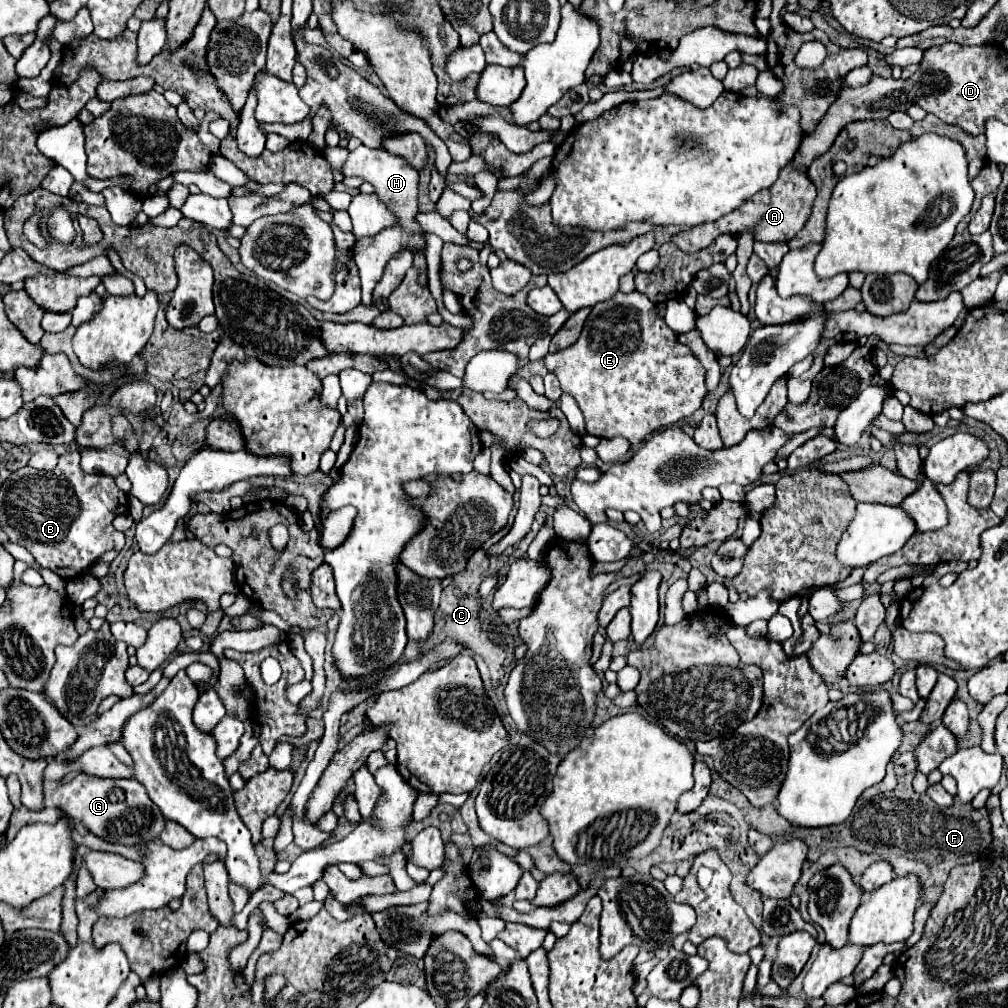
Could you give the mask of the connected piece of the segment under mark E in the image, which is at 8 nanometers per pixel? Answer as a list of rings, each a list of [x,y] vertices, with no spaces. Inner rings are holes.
[[[618,291],[612,299],[594,305],[580,339],[568,349],[548,353],[544,365],[560,381],[562,393],[576,399],[590,435],[622,435],[632,447],[652,431],[690,417],[708,395],[700,361],[658,317],[656,305],[638,291]]]

